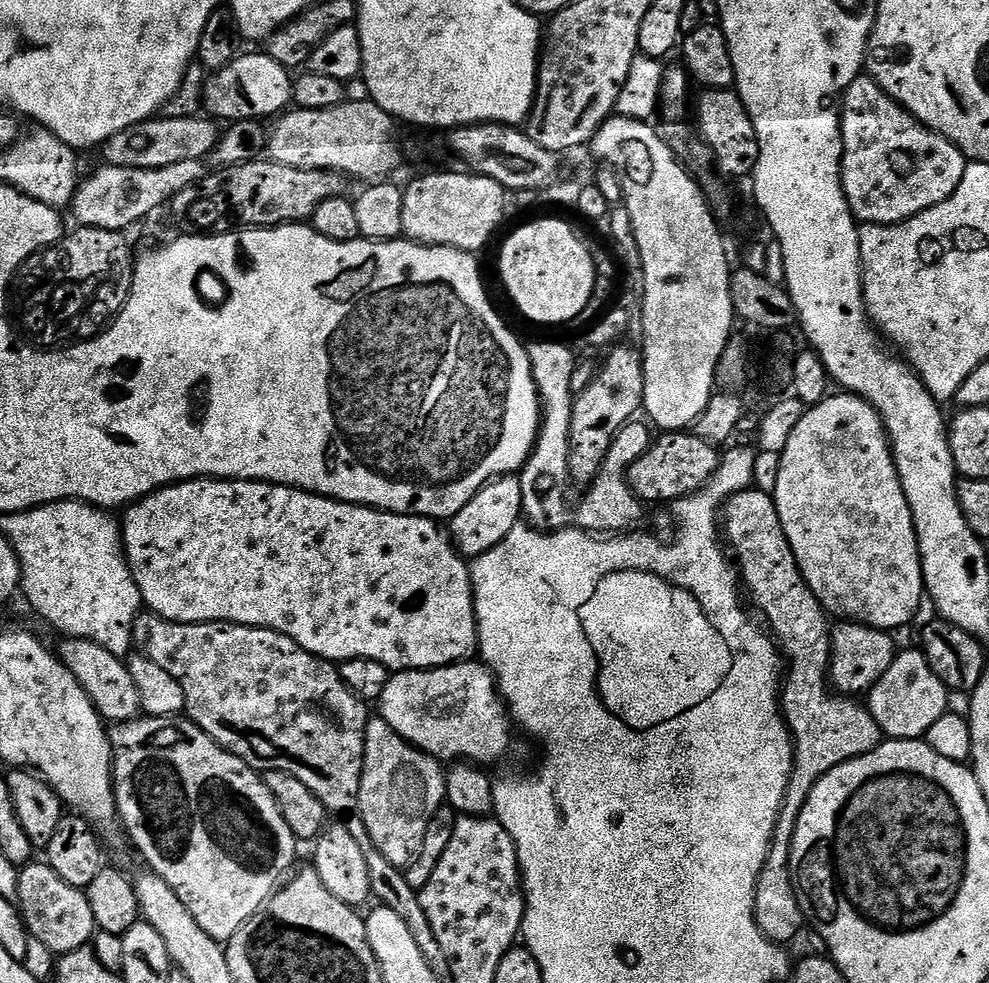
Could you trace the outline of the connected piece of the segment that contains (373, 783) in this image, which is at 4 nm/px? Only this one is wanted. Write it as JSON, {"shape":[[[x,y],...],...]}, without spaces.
{"shape":[[[382,718],[369,719],[364,735],[364,769],[360,787],[359,814],[362,822],[366,822],[366,830],[376,850],[395,868],[407,869],[422,850],[422,842],[426,838],[430,822],[438,814],[438,810],[445,807],[444,773],[441,761],[428,756],[415,744],[403,740]]]}

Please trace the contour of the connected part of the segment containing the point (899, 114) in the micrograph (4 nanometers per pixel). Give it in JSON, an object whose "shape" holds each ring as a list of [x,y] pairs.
{"shape":[[[867,74],[857,76],[856,80],[850,82],[850,86],[844,92],[842,97],[842,115],[840,117],[840,133],[842,134],[842,142],[844,143],[844,157],[840,163],[840,183],[844,185],[844,193],[848,199],[852,215],[856,217],[857,221],[864,224],[901,224],[904,220],[914,218],[918,214],[922,214],[926,209],[946,202],[946,198],[950,198],[950,194],[954,194],[954,190],[958,190],[958,182],[962,182],[962,178],[964,177],[966,167],[964,153],[954,147],[945,136],[938,135],[931,128],[920,123],[915,116],[911,116],[897,100],[885,94],[882,86],[878,86],[878,82]]]}

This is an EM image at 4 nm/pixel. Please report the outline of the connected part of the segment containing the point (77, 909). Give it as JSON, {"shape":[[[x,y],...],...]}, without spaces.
{"shape":[[[46,862],[25,864],[19,869],[18,907],[32,939],[48,946],[53,954],[76,952],[95,937],[98,929],[90,910],[87,891],[70,886]]]}

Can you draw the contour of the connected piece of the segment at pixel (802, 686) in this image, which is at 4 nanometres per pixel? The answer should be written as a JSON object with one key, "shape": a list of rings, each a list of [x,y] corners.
{"shape":[[[756,491],[737,492],[728,497],[722,508],[723,519],[724,516],[728,519],[723,521],[722,532],[726,544],[728,540],[727,547],[736,548],[734,560],[747,599],[749,596],[753,606],[768,619],[767,627],[771,635],[781,653],[790,661],[782,680],[780,711],[784,713],[784,720],[792,734],[792,773],[772,835],[768,860],[764,863],[756,887],[757,926],[767,940],[788,946],[796,936],[792,929],[792,916],[801,915],[800,903],[792,889],[790,846],[802,806],[806,806],[806,798],[810,798],[812,787],[823,776],[830,774],[830,770],[879,748],[882,733],[878,722],[874,722],[859,699],[837,694],[830,687],[832,628],[824,621],[826,609],[802,578],[802,570],[796,564],[794,550],[790,550],[786,530],[782,530],[782,518],[778,518],[775,499],[769,493],[767,496],[764,492]]]}

